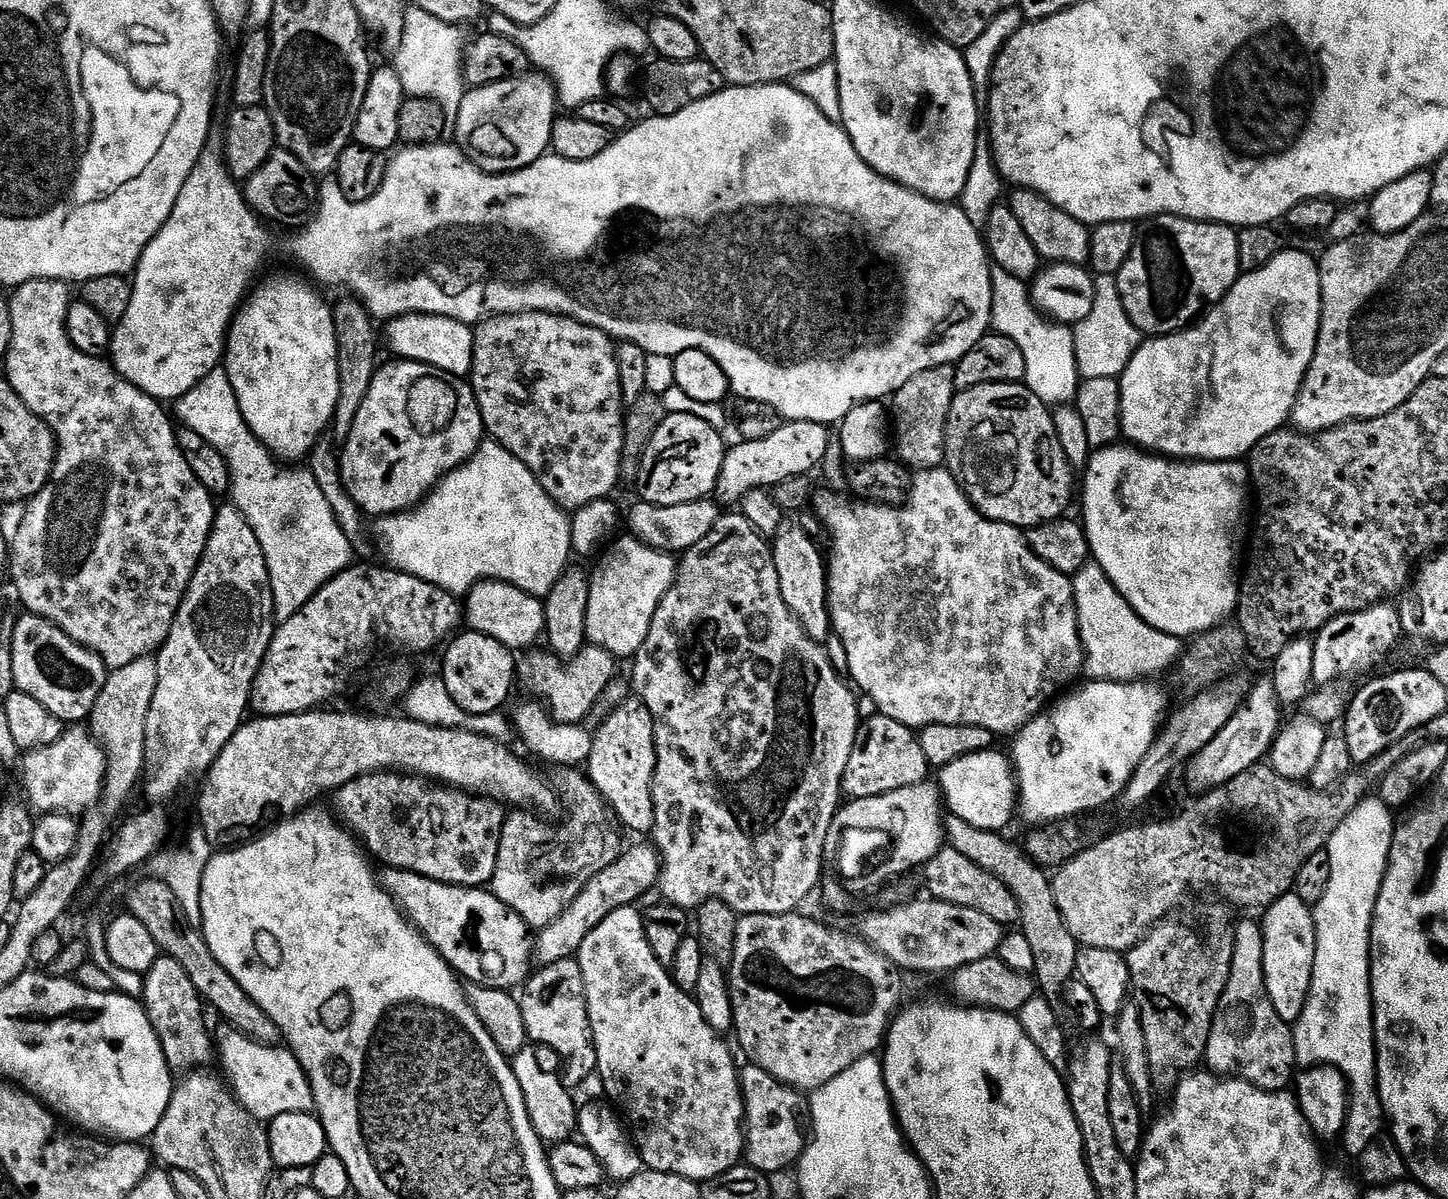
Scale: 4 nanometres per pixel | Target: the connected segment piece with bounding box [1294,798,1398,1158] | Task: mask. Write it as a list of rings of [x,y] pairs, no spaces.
[[[1365,798],[1348,817],[1334,830],[1329,838],[1326,851],[1330,854],[1330,886],[1326,894],[1314,906],[1316,918],[1316,953],[1314,974],[1310,982],[1310,994],[1306,1006],[1294,1025],[1296,1062],[1300,1066],[1327,1066],[1342,1073],[1350,1089],[1348,1117],[1344,1123],[1342,1141],[1344,1148],[1359,1158],[1370,1142],[1381,1139],[1386,1128],[1384,1107],[1380,1093],[1376,1091],[1376,1039],[1372,1021],[1372,983],[1370,962],[1372,961],[1372,915],[1378,902],[1380,887],[1388,869],[1392,836],[1398,827],[1392,821],[1393,809],[1388,808],[1379,798]]]

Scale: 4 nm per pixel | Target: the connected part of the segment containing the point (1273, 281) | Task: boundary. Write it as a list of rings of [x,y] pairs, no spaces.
[[[1285,250],[1266,266],[1243,273],[1224,299],[1199,322],[1171,336],[1145,339],[1133,354],[1119,377],[1123,435],[1149,453],[1181,462],[1247,457],[1266,434],[1281,431],[1289,423],[1304,375],[1314,358],[1321,314],[1320,266],[1315,255]]]

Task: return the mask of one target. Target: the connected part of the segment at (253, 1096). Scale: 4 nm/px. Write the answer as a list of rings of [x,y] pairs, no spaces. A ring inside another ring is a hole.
[[[221,1023],[220,1029],[215,1029],[214,1044],[218,1049],[218,1064],[224,1067],[223,1075],[230,1085],[235,1097],[243,1105],[244,1109],[261,1122],[270,1122],[278,1118],[278,1114],[302,1114],[303,1112],[316,1112],[316,1099],[312,1084],[308,1080],[308,1073],[298,1062],[295,1052],[284,1046],[259,1044],[257,1040],[251,1040],[242,1035],[231,1024]]]

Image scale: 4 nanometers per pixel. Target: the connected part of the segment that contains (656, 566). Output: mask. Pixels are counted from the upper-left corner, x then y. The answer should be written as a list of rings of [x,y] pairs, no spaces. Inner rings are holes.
[[[631,534],[615,540],[603,549],[602,555],[595,561],[596,569],[590,572],[586,637],[595,647],[605,648],[612,656],[632,658],[642,642],[646,642],[650,622],[662,598],[672,589],[678,560],[671,551],[652,548]]]

